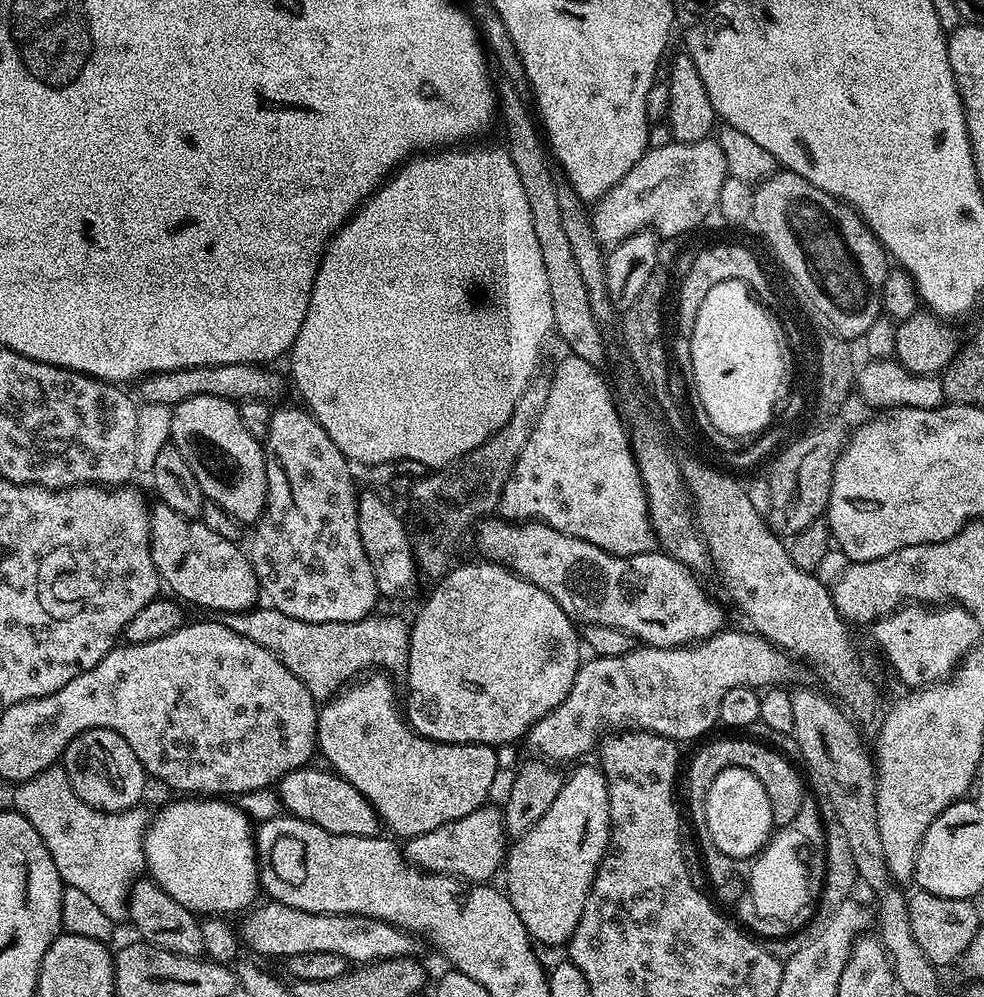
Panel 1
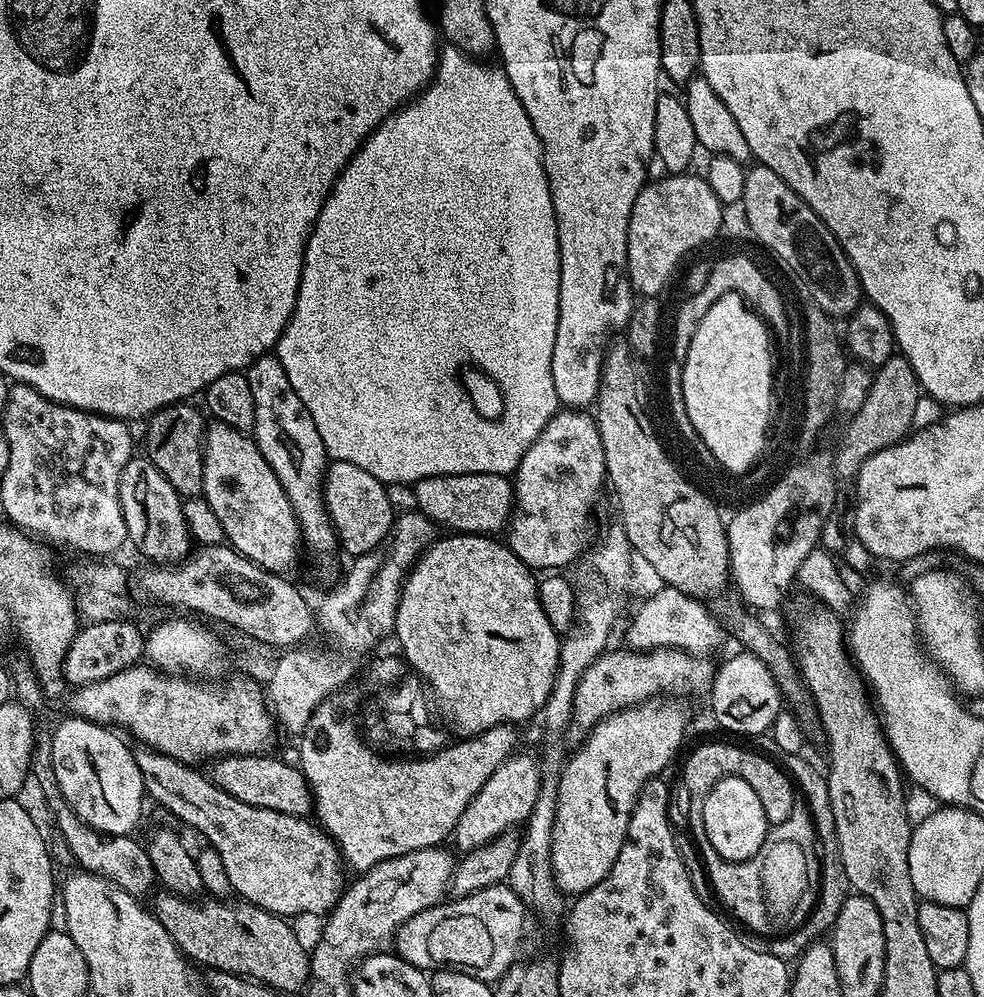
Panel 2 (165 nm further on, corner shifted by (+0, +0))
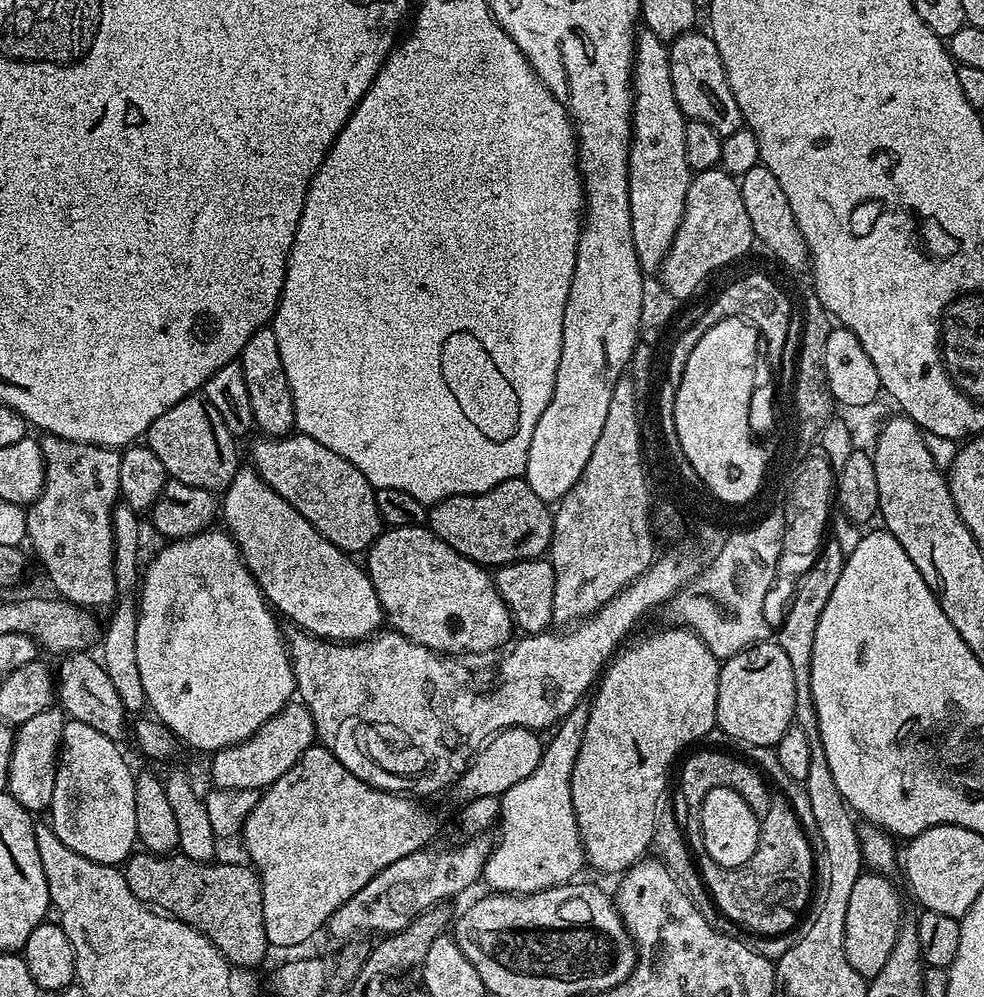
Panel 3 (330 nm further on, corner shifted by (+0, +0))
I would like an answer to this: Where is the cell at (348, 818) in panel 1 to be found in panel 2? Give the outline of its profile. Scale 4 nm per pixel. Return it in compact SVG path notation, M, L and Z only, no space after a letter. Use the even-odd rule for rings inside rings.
M273 754L258 756L221 756L211 761L210 778L230 798L258 806L262 810L278 810L282 814L307 817L313 811L312 787L295 763L287 764Z

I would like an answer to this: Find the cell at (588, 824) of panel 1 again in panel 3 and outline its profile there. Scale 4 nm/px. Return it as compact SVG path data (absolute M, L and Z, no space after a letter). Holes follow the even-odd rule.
M663 627L642 637L637 644L629 643L623 650L617 651L614 659L605 667L595 689L596 697L594 692L590 700L592 709L586 722L586 734L582 734L582 750L578 750L578 758L574 762L574 814L587 863L593 864L600 872L623 874L632 865L645 859L647 852L644 851L652 848L654 818L659 809L656 807L664 796L672 763L674 768L687 744L702 739L711 728L717 727L721 661L691 628Z

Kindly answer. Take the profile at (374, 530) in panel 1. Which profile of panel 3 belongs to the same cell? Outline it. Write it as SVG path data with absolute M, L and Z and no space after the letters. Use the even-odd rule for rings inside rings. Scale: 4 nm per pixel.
M265 435L260 439L264 440L252 444L250 460L256 473L334 546L349 554L367 553L369 546L380 536L382 521L375 504L376 489L366 474L309 436Z

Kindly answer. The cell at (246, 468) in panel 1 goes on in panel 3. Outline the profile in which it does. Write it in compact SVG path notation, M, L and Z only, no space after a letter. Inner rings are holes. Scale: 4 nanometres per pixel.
M241 466L234 474L230 486L224 489L222 524L238 546L244 565L263 590L264 599L285 621L293 620L296 623L293 625L299 631L309 632L311 636L317 636L320 640L333 642L363 642L381 631L386 617L367 571L361 565L359 568L349 553L334 546L319 530L310 526L310 522L306 522L306 518L302 518L302 514L298 514L298 510L294 510L294 506L290 506L286 498L278 495L256 473L255 468Z

